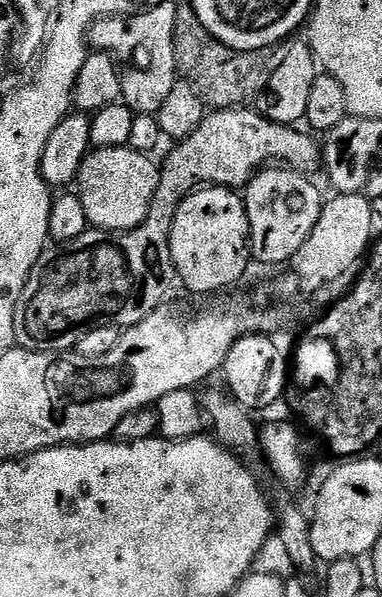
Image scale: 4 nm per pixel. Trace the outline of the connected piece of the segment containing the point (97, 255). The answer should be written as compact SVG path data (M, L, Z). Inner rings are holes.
M235 108L232 110L214 110L207 113L203 118L200 128L196 128L196 132L192 132L187 138L181 139L177 143L178 146L166 158L166 163L161 163L160 173L158 175L158 187L156 188L156 196L152 200L152 204L148 208L148 216L134 230L123 230L121 232L111 232L108 230L95 230L87 228L84 233L76 240L72 240L69 244L62 244L54 248L48 248L40 256L40 260L36 260L36 268L32 268L32 272L28 276L28 284L24 288L24 296L18 302L18 311L16 312L16 343L23 350L41 350L43 352L70 352L79 345L80 338L74 330L87 334L101 326L117 326L125 328L140 324L140 320L144 320L152 312L156 312L156 308L167 305L171 301L170 298L174 294L174 282L179 281L178 273L174 267L172 260L172 252L170 251L170 229L172 228L172 220L176 216L178 206L187 198L189 194L193 194L195 190L207 186L229 186L231 188L245 187L246 183L254 177L255 173L271 164L281 164L289 169L299 172L311 172L310 170L319 169L320 166L320 146L309 138L309 133L301 134L298 128L294 126L281 126L279 122L270 122L262 114L258 113L254 108Z

